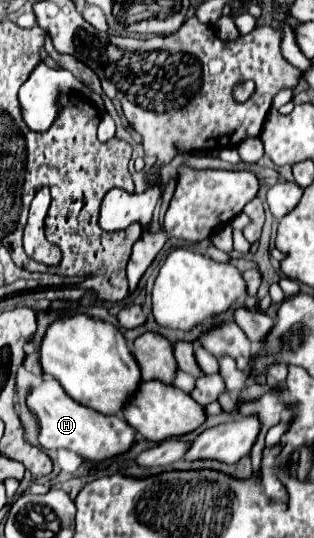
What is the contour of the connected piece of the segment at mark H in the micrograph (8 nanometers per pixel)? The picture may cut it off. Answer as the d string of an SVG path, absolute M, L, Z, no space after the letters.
M44 374L44 380L40 386L32 388L28 396L28 408L36 414L40 422L38 440L40 440L40 446L46 450L66 448L80 454L84 460L102 462L128 452L136 442L136 430L126 420L118 416L104 416L88 406L78 404L64 392L60 382L56 382L48 374Z

